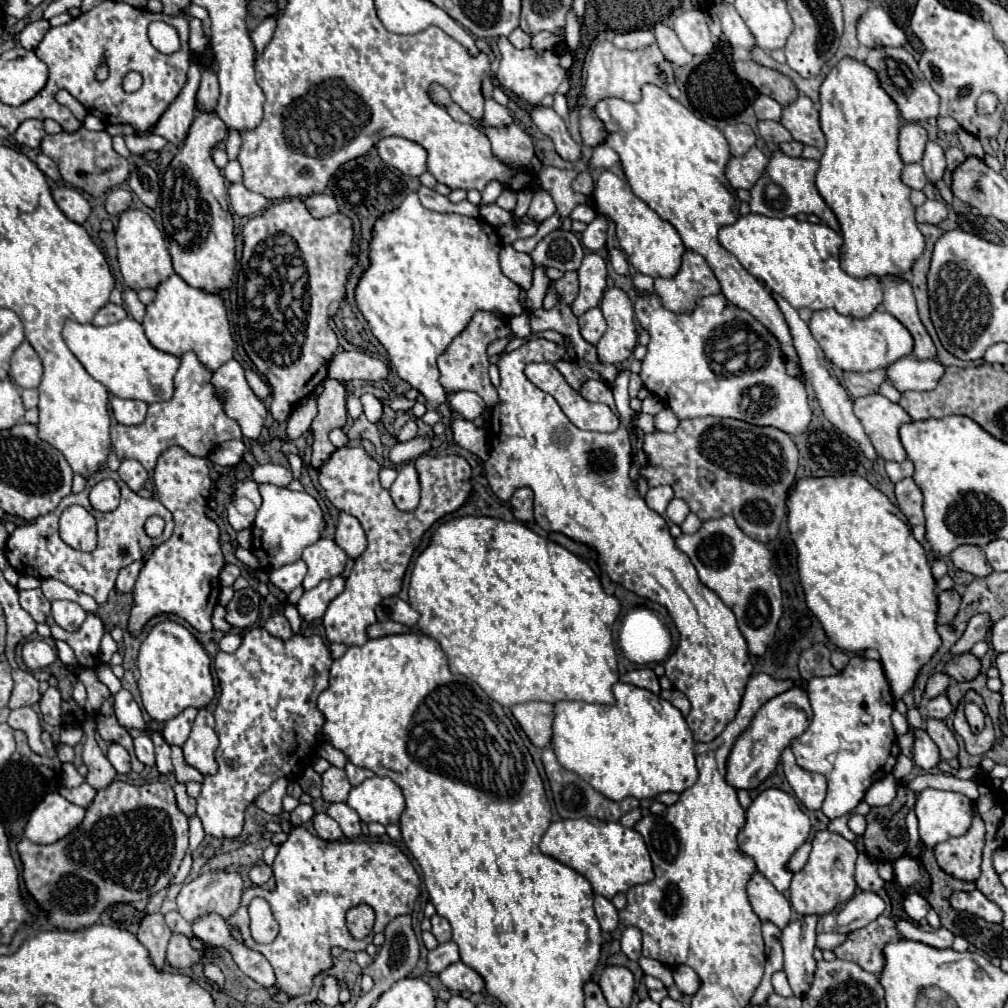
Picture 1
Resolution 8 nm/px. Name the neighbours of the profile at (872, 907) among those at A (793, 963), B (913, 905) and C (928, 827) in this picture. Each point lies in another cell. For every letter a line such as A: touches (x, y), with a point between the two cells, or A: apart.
A: touches (816, 925)
B: apart
C: apart

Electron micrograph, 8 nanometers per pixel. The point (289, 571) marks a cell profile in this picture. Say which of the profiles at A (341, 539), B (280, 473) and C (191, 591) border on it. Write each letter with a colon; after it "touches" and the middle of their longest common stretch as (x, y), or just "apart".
A: apart
B: apart
C: apart

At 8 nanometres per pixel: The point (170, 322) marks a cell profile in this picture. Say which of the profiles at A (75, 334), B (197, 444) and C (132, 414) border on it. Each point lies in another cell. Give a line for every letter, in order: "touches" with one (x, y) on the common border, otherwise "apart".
A: touches (155, 346)
B: touches (199, 359)
C: apart

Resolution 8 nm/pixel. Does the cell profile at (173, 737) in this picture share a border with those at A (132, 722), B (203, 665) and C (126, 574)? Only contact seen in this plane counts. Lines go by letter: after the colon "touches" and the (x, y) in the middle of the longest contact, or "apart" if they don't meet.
A: apart
B: touches (180, 712)
C: apart

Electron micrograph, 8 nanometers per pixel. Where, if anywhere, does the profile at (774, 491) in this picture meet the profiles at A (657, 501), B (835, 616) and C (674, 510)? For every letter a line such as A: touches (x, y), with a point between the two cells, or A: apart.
A: touches (665, 484)
B: touches (786, 497)
C: touches (684, 502)

